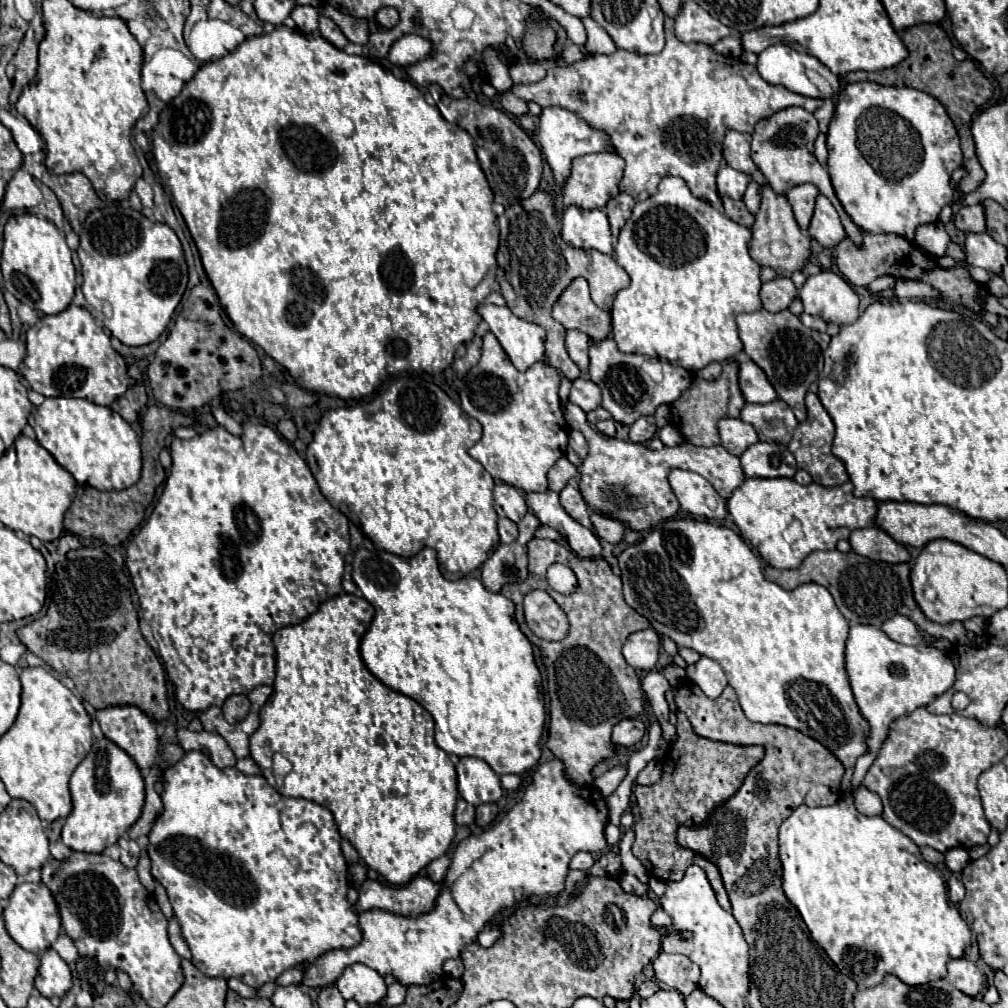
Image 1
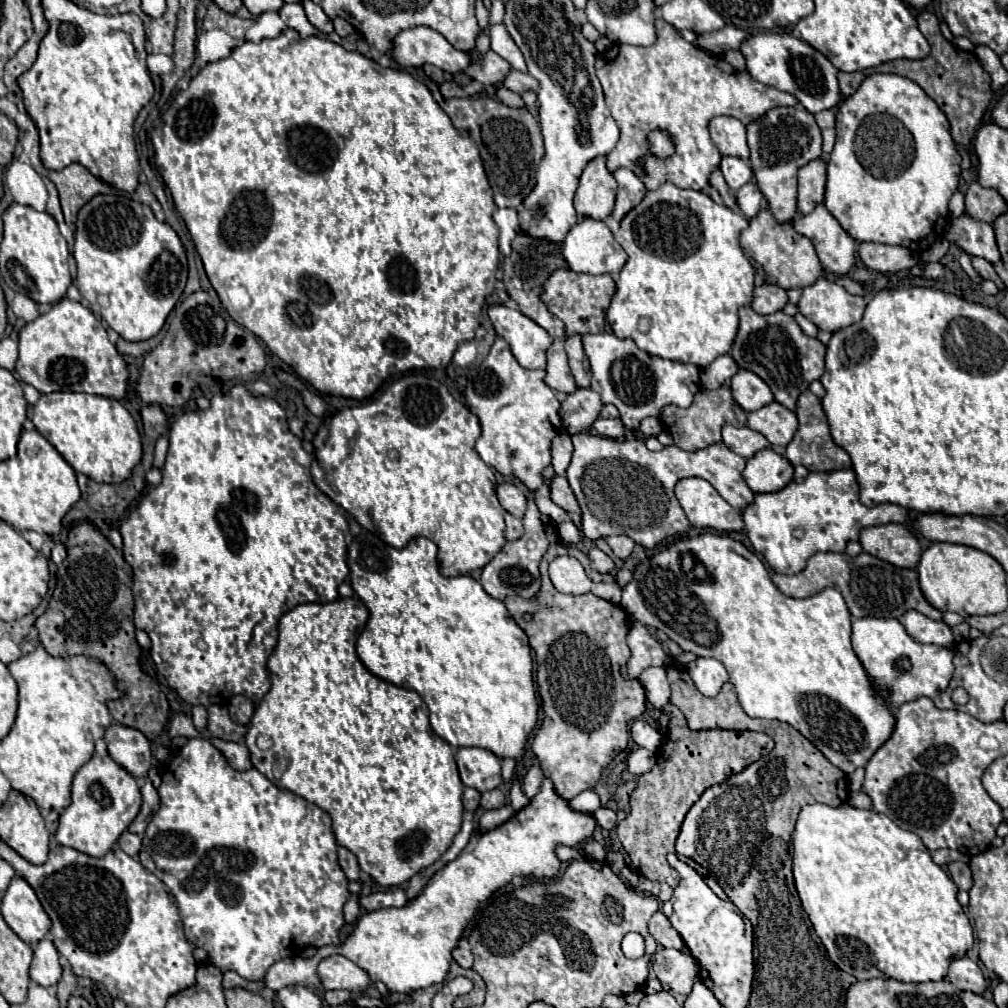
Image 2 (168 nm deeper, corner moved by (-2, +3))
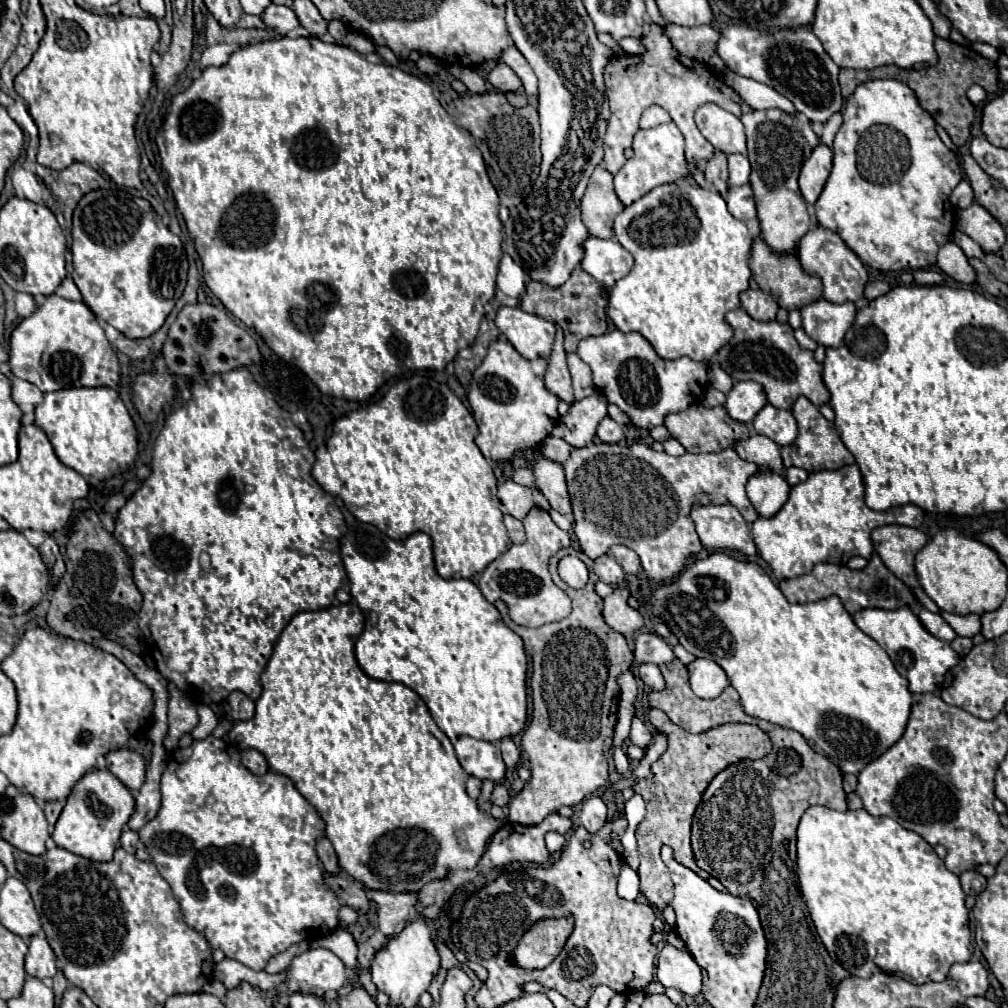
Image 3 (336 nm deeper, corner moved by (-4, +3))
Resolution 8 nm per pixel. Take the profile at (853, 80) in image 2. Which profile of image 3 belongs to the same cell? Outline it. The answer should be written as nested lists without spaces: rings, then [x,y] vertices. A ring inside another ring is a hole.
[[[936,37],[936,53],[940,57],[938,65],[922,69],[922,71],[912,71],[912,69],[900,69],[896,65],[886,65],[878,67],[872,71],[856,71],[856,69],[840,69],[840,87],[844,99],[848,99],[856,85],[870,79],[896,79],[904,85],[908,85],[914,93],[916,99],[920,101],[920,107],[934,117],[934,121],[944,127],[944,131],[950,135],[952,143],[956,147],[962,147],[966,139],[970,137],[970,127],[974,121],[974,107],[970,107],[970,101],[966,99],[966,91],[970,85],[988,85],[988,87],[998,87],[998,65],[988,61],[986,57],[978,55],[970,47],[958,45],[950,39],[940,39]]]

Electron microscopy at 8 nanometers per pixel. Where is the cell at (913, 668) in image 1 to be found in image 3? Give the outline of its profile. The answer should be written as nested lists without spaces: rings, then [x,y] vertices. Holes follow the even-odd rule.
[[[898,607],[894,611],[886,609],[862,609],[854,615],[856,625],[870,635],[896,663],[896,671],[908,679],[912,693],[934,693],[940,689],[940,681],[944,681],[944,673],[956,665],[960,659],[958,653],[942,639],[934,637],[924,629],[920,619],[912,613],[912,609]]]

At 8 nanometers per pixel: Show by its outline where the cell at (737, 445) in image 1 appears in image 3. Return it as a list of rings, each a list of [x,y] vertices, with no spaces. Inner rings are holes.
[[[750,435],[746,441],[738,441],[736,453],[750,463],[756,463],[762,469],[768,471],[782,471],[782,457],[780,457],[780,445],[776,445],[772,439],[764,435]]]

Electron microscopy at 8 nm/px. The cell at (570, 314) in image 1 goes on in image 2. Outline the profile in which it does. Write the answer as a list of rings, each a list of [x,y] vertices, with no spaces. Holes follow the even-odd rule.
[[[558,269],[546,281],[542,301],[558,319],[566,325],[566,335],[574,333],[602,333],[606,329],[606,311],[610,307],[610,299],[614,295],[614,279],[610,275],[588,275]]]

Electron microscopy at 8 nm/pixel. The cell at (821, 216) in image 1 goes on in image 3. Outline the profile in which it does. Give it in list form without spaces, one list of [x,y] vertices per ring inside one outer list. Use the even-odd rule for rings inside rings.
[[[820,225],[810,229],[802,237],[802,241],[798,245],[798,261],[800,261],[802,269],[804,269],[804,273],[814,275],[814,277],[818,277],[822,281],[822,285],[824,285],[824,299],[826,301],[832,301],[832,303],[840,305],[840,303],[846,303],[846,301],[856,303],[856,301],[860,301],[864,297],[864,285],[868,281],[866,267],[856,257],[856,253],[852,253],[844,245],[844,241],[836,233],[824,229]]]

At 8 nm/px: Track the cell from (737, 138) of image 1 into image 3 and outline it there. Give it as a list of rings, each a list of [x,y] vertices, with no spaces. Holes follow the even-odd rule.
[[[706,103],[696,111],[696,125],[700,133],[720,151],[728,153],[746,153],[746,135],[742,121],[730,111]]]

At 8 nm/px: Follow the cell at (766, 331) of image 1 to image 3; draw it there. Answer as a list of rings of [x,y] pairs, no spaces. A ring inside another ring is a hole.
[[[744,309],[728,311],[724,321],[732,327],[734,335],[716,353],[716,361],[734,381],[760,383],[768,403],[778,409],[790,409],[800,395],[808,397],[814,405],[824,405],[828,401],[828,389],[822,381],[822,365],[816,363],[812,351],[804,351],[796,343],[788,323],[754,321]]]

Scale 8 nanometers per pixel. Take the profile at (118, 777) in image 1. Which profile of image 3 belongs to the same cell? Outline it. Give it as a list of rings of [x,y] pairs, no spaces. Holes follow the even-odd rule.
[[[92,769],[72,787],[68,801],[56,821],[52,839],[58,847],[64,847],[66,851],[80,855],[84,859],[100,863],[112,861],[122,827],[128,823],[132,813],[134,813],[132,793],[108,769],[104,771]]]

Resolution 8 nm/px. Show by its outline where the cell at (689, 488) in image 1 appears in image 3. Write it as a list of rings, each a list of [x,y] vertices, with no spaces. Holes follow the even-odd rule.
[[[696,505],[692,521],[700,543],[712,551],[736,551],[756,555],[756,545],[748,523],[732,505]]]

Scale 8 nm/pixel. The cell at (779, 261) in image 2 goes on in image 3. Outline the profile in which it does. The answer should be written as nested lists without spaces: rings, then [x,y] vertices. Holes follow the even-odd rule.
[[[758,237],[752,245],[752,255],[750,255],[750,269],[752,269],[752,277],[756,279],[758,287],[772,295],[776,299],[776,303],[786,309],[786,311],[792,311],[792,309],[802,309],[804,305],[810,305],[812,301],[820,299],[822,297],[822,281],[818,277],[810,277],[802,271],[800,263],[798,263],[798,257],[794,253],[790,255],[776,255],[772,253],[766,243],[762,241],[762,237]]]

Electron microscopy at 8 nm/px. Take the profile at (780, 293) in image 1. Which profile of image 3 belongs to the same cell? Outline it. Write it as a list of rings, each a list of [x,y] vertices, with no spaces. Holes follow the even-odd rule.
[[[744,291],[740,293],[740,307],[756,321],[774,321],[776,319],[776,311],[778,305],[772,299],[772,295],[764,293],[764,291]]]

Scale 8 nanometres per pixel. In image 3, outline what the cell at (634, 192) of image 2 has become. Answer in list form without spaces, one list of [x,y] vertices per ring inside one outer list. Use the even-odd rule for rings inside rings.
[[[670,121],[664,125],[656,125],[650,129],[640,129],[634,135],[632,141],[634,155],[626,161],[626,165],[614,175],[614,187],[616,195],[624,205],[634,203],[642,195],[650,193],[652,189],[666,185],[666,183],[676,183],[686,177],[690,177],[690,167],[684,157],[684,137],[680,129]]]

